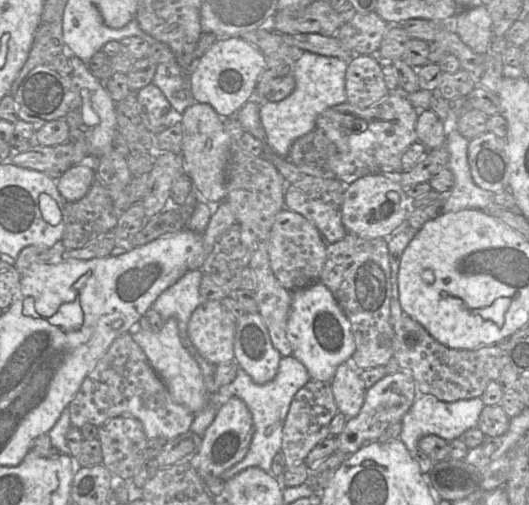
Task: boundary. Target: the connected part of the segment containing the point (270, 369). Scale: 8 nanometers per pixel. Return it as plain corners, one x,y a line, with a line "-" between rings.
249,312
237,319
234,354
238,366
260,385
274,379
282,357
274,348
261,315

